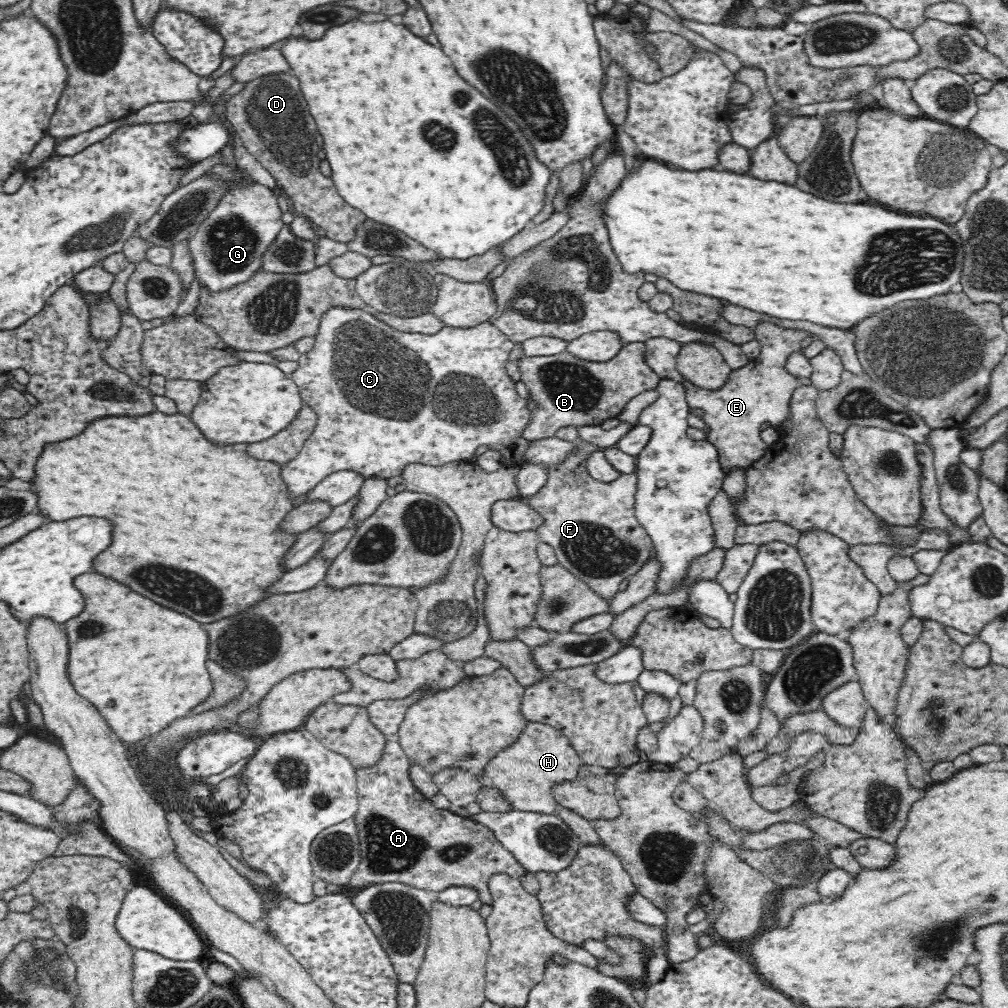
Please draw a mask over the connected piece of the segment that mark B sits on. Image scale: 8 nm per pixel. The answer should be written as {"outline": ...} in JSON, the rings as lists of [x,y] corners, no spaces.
{"outline":[[[634,342],[624,345],[612,359],[592,362],[572,355],[566,350],[552,356],[523,356],[519,361],[521,381],[526,385],[528,394],[525,403],[530,412],[529,421],[521,432],[528,441],[554,436],[562,427],[598,426],[604,420],[612,420],[624,410],[624,406],[640,392],[657,388],[659,376],[645,363],[645,343]]]}

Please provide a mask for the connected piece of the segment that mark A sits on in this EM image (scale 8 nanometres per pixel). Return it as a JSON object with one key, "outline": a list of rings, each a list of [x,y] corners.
{"outline":[[[388,738],[382,761],[374,768],[356,769],[358,812],[354,819],[360,839],[362,858],[358,868],[350,877],[349,886],[362,888],[372,883],[399,882],[428,892],[440,892],[450,884],[467,886],[477,890],[478,900],[492,904],[492,895],[487,887],[492,873],[504,873],[518,879],[526,870],[508,852],[490,828],[452,810],[438,809],[412,785],[408,777],[408,762],[405,751],[395,738]]]}

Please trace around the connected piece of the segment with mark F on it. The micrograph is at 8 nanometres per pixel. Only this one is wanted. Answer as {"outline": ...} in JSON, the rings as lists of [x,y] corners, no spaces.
{"outline":[[[578,438],[575,447],[557,463],[545,465],[547,470],[546,484],[540,492],[525,501],[538,512],[544,524],[535,528],[536,534],[554,549],[558,564],[568,569],[574,576],[580,577],[590,588],[605,599],[612,599],[619,591],[618,586],[629,580],[649,560],[654,552],[653,543],[635,516],[635,495],[638,475],[636,471],[622,473],[615,482],[604,483],[592,478],[588,473],[588,458],[594,452],[604,451],[602,445],[596,445],[586,439]]]}

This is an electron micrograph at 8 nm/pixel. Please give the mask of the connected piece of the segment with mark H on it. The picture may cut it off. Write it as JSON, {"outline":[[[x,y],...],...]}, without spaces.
{"outline":[[[527,722],[519,737],[503,749],[483,768],[487,782],[502,791],[504,797],[508,797],[514,811],[558,815],[559,804],[552,790],[558,784],[574,782],[582,765],[570,739],[549,724]]]}

